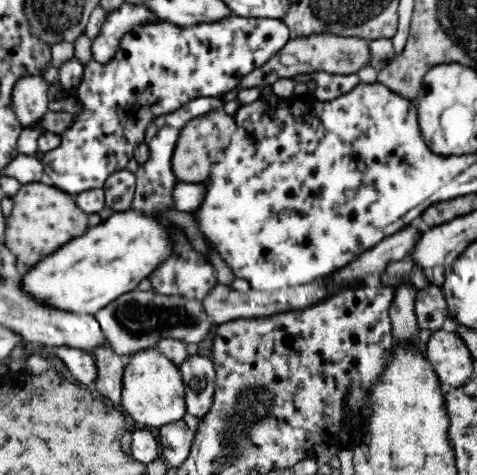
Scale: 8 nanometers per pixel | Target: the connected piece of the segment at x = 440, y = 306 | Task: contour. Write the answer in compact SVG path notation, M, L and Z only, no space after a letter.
M426 285L416 293L414 313L421 329L437 331L449 316L449 310L442 287Z

